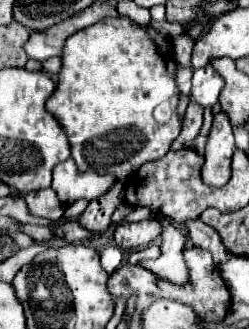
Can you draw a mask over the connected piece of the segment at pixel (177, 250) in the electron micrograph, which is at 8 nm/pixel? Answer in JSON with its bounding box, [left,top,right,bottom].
[142,219,188,283]

